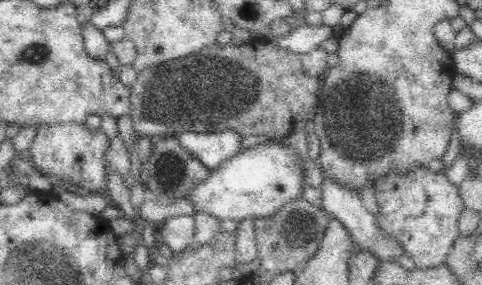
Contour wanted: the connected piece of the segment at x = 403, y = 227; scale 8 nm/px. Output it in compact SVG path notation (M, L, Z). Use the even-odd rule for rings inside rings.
M419 167L407 177L392 174L384 181L376 182L373 190L380 204L378 223L406 246L408 258L416 267L428 269L444 264L452 239L459 234L459 214L464 209L458 196L458 188L448 181L444 172L432 172Z

